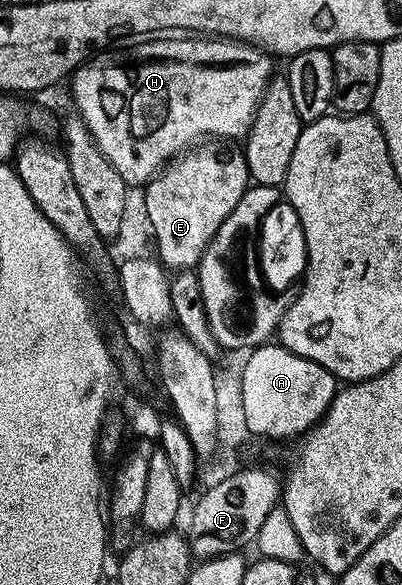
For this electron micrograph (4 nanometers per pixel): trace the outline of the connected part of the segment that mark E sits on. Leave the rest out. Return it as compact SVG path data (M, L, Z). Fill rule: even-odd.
M200 143L183 150L178 157L172 157L161 172L152 177L143 189L146 210L152 223L154 248L157 257L168 270L194 270L209 247L213 235L229 219L229 211L237 207L241 195L249 188L247 160L243 157L242 148L222 149L219 143Z

